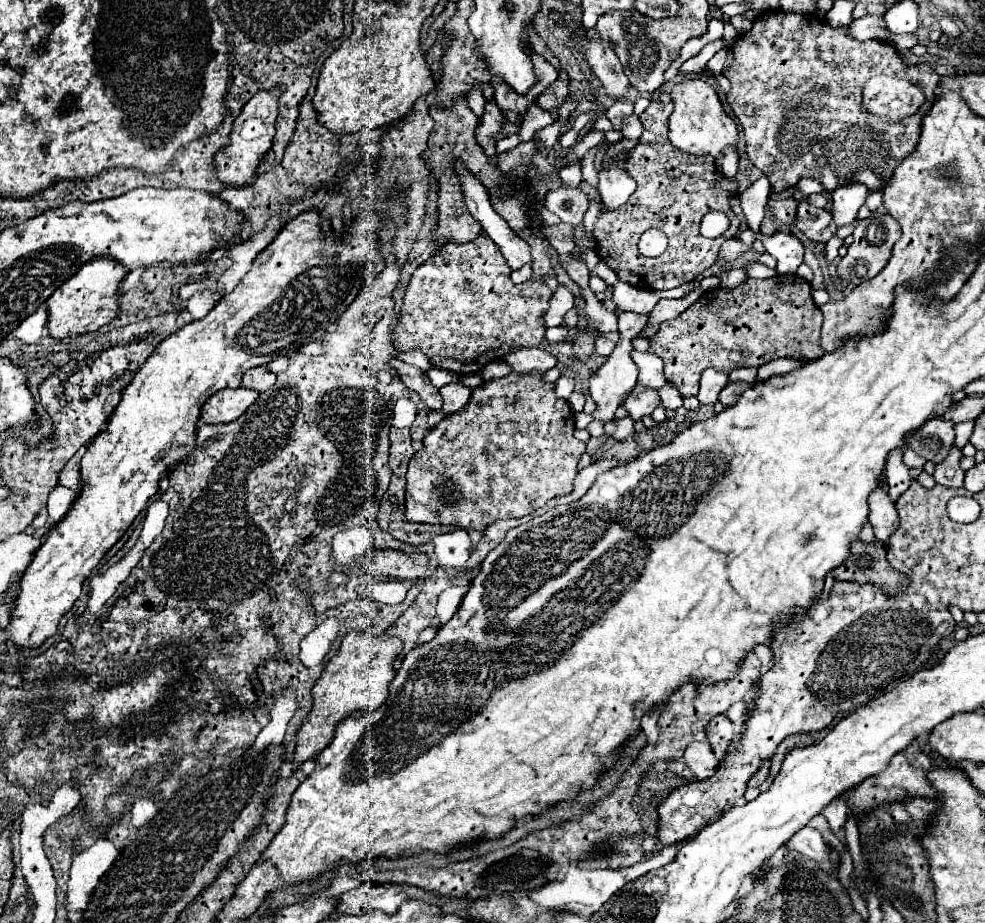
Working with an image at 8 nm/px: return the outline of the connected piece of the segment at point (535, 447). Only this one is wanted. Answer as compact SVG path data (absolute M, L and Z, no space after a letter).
M532 372L526 376L520 374L508 374L504 378L498 380L490 380L478 388L472 390L472 398L468 402L468 406L456 414L446 416L438 426L434 426L426 438L424 438L424 446L420 452L414 454L414 458L408 464L408 472L406 472L406 512L404 518L406 522L418 522L418 524L438 524L438 526L458 526L464 530L486 530L490 524L494 524L496 520L504 520L504 518L522 518L528 514L534 514L536 510L540 510L550 498L560 496L560 494L570 494L572 492L572 482L576 476L576 466L582 458L582 454L586 452L586 444L578 442L574 438L574 412L570 410L568 402L558 398L554 394L554 384L544 382L542 374Z

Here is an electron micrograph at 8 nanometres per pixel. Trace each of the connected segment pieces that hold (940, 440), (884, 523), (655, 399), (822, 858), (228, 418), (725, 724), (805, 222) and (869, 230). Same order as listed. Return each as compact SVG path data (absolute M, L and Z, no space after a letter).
M942 418L928 420L912 436L908 436L906 446L924 456L926 460L938 464L948 456L948 450L954 444L954 424Z
M886 480L878 482L878 486L872 490L870 498L870 516L868 522L874 528L874 536L886 546L888 538L894 534L894 530L898 528L898 512L896 512L896 504L890 500L888 496L888 484Z
M636 386L636 388L628 394L628 398L626 398L626 402L624 402L624 406L628 408L632 420L642 420L642 416L652 414L654 408L660 406L660 404L662 404L662 402L660 402L658 390L644 388L644 386Z
M804 826L802 830L798 830L798 834L794 834L790 838L790 842L786 842L786 848L792 852L800 852L812 860L816 860L822 870L832 870L834 864L830 862L830 852L826 848L826 842L822 840L822 834L818 830L810 830L808 826Z
M224 388L222 392L216 392L210 396L210 400L202 406L202 416L200 420L206 424L222 424L222 422L232 422L240 418L248 406L258 398L256 390L248 388Z
M718 716L708 724L706 734L708 734L708 740L712 744L714 756L718 758L718 762L722 762L730 742L734 740L734 724L726 716Z
M800 202L798 216L796 216L796 228L812 242L828 242L836 236L836 226L832 216L826 210L814 208L808 202Z
M874 214L872 218L860 220L852 234L852 244L848 246L848 254L838 262L838 268L836 268L838 278L852 286L858 286L858 284L874 278L890 260L892 246L898 238L900 238L900 226L888 214Z

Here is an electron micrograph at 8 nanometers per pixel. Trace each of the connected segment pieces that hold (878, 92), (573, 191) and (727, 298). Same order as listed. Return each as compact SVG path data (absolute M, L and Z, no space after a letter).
M874 76L864 86L864 104L870 112L900 122L904 116L918 112L928 96L912 80L894 76Z
M558 188L546 196L544 206L554 212L562 222L570 222L574 226L582 224L582 218L588 210L588 196L578 188Z
M796 274L782 276L782 278L768 278L758 280L750 278L746 284L738 288L714 288L700 296L686 312L678 318L664 322L660 330L650 338L652 346L650 352L664 360L664 372L668 384L678 388L682 396L694 396L698 392L700 374L706 368L716 368L722 372L730 372L740 366L762 366L776 358L802 358L802 360L816 360L824 352L818 350L820 344L820 326L822 326L822 312L812 300L812 286L798 278Z

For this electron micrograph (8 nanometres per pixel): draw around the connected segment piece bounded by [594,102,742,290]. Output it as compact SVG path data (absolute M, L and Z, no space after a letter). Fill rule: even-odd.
M650 102L640 116L644 132L626 162L626 170L638 182L638 188L624 208L620 206L618 210L606 214L606 232L612 238L604 238L604 214L600 214L594 224L596 254L600 260L604 260L604 264L614 270L622 282L648 290L670 290L684 282L692 282L714 264L720 244L728 238L736 238L742 226L730 208L730 200L738 196L738 182L720 174L714 158L686 154L670 146L668 118L672 108L672 102ZM710 210L720 210L730 218L730 228L722 238L716 240L704 238L698 232L702 216ZM650 228L658 228L668 236L666 252L656 258L646 258L638 252L638 240L642 232Z

